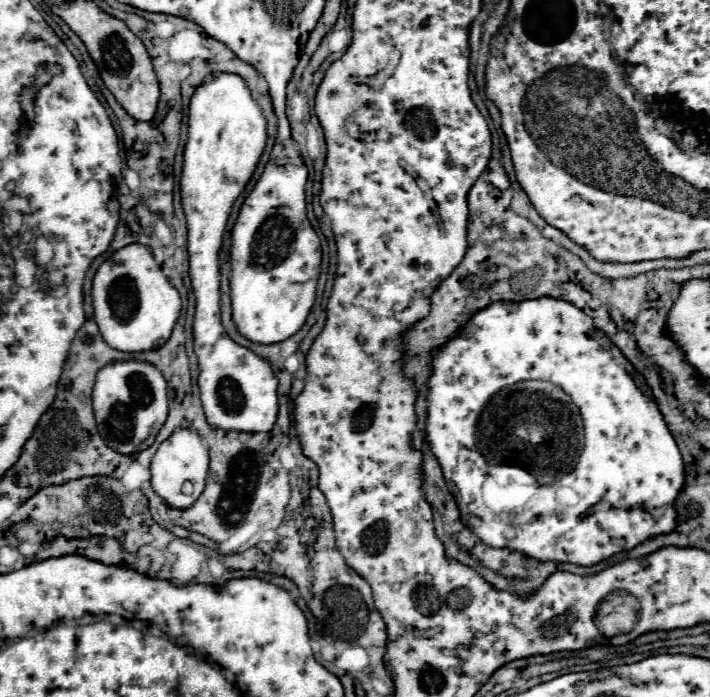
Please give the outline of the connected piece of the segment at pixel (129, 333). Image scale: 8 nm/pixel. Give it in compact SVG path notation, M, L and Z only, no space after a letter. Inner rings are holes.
M132 242L104 260L92 280L94 318L110 346L124 352L142 352L162 346L180 316L182 300L168 282L148 246Z

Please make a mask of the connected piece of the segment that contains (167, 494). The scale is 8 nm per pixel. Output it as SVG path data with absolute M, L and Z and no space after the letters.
M178 428L172 432L168 440L160 444L160 448L152 458L152 466L150 466L152 488L170 506L188 508L198 500L198 496L204 490L208 464L210 464L210 456L204 438L194 428Z

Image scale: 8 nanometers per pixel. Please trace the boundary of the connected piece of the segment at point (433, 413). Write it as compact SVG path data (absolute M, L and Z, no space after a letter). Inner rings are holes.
M536 298L520 304L496 302L494 306L488 306L486 310L480 310L476 316L472 316L460 336L448 342L446 348L436 350L434 370L428 382L428 442L442 464L450 492L458 498L462 520L482 542L496 548L508 546L522 550L522 554L536 560L592 566L616 552L634 548L638 542L644 542L654 534L668 534L674 530L674 498L678 496L678 490L684 482L684 462L656 402L642 394L630 370L630 362L626 362L614 344L610 344L606 334L596 330L594 338L594 324L590 316L586 316L574 304L554 298ZM522 380L548 380L560 386L572 398L584 420L584 450L576 468L562 480L548 486L554 492L552 502L544 502L544 506L540 502L532 502L536 508L511 514L535 499L539 490L516 491L514 485L501 484L498 486L501 488L500 514L494 514L482 500L482 484L488 464L484 455L478 452L478 430L484 426L482 416L492 410L492 400L498 390ZM558 492L574 494L576 500L572 496L572 502L564 502Z

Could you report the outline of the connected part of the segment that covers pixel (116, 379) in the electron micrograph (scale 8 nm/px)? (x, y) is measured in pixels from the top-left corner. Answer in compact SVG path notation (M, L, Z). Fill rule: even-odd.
M142 360L108 362L96 374L92 402L102 440L120 454L134 454L154 442L168 416L166 378L156 366Z

